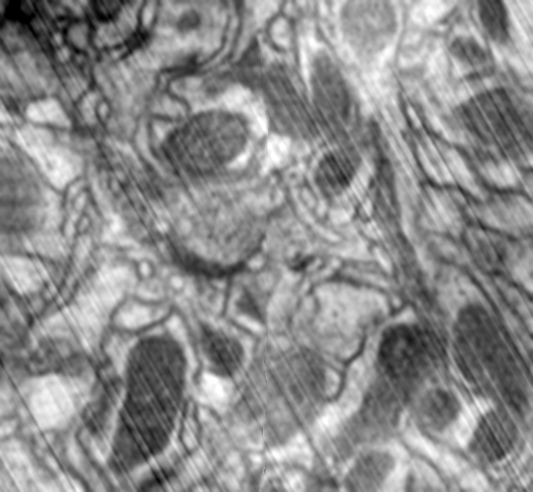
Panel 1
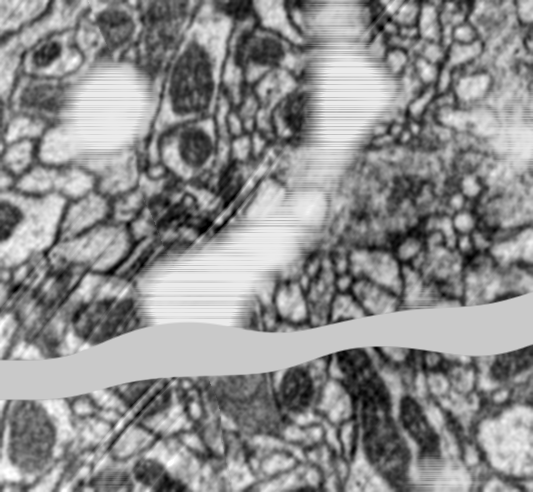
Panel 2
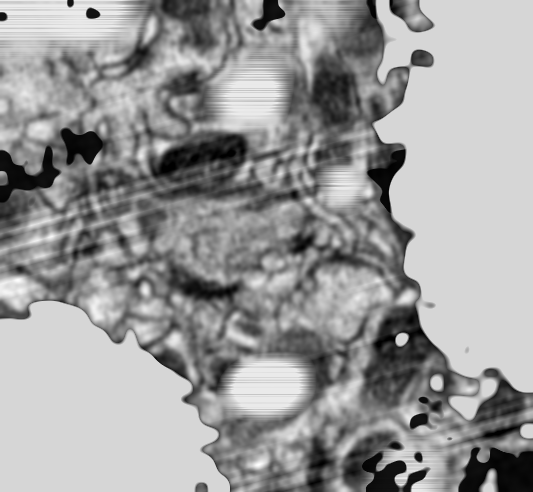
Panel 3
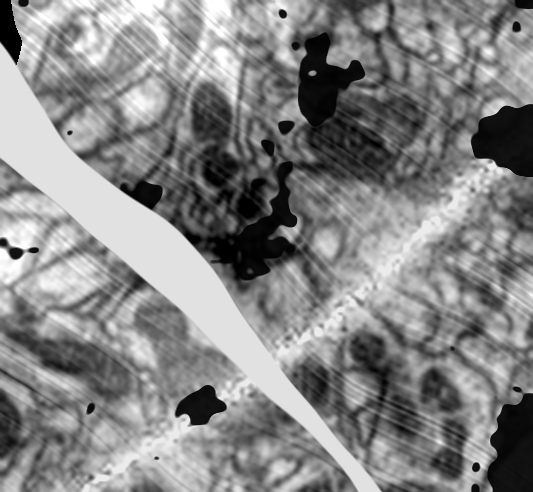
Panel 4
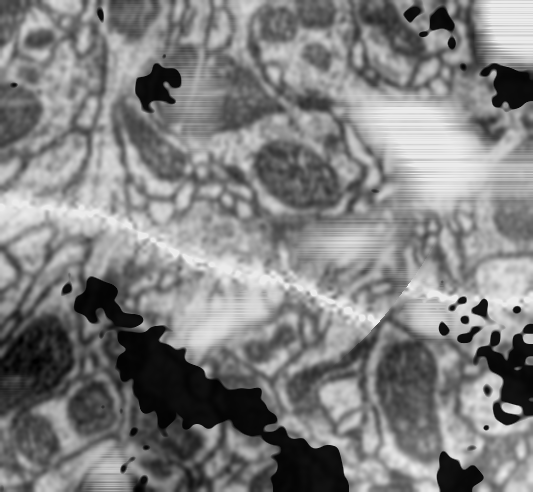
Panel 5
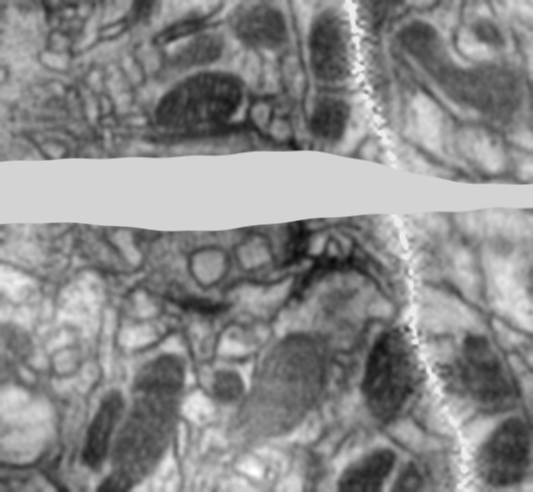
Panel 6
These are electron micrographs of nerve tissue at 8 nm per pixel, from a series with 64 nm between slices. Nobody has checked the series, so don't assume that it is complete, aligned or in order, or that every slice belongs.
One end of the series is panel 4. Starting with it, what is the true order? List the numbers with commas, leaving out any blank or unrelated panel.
4, 2, 6, 3, 1, 5

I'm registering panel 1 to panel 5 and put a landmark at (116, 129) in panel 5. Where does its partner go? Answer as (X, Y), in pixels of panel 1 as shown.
(388, 133)

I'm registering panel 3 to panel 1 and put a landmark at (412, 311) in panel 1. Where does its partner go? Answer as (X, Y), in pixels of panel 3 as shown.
(412, 292)

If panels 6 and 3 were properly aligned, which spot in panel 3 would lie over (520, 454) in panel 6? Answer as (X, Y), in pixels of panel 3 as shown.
(517, 408)

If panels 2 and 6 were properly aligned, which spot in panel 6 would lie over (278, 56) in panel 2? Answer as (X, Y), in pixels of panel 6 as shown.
(243, 33)

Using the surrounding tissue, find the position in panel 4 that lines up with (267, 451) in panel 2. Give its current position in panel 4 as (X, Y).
(262, 461)

